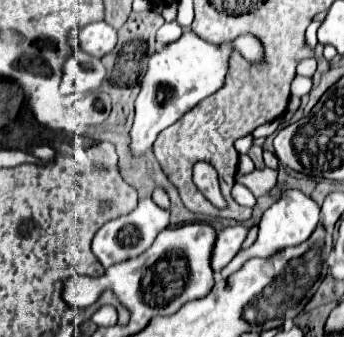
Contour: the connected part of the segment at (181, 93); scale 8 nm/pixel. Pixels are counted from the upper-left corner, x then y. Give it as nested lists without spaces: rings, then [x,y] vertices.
[[[185,29],[179,41],[163,47],[149,59],[149,67],[141,83],[141,93],[135,101],[135,121],[131,127],[131,149],[135,155],[141,155],[147,147],[151,147],[157,135],[165,127],[179,121],[183,113],[191,111],[191,107],[223,87],[229,57],[229,45],[207,43],[191,29]]]

